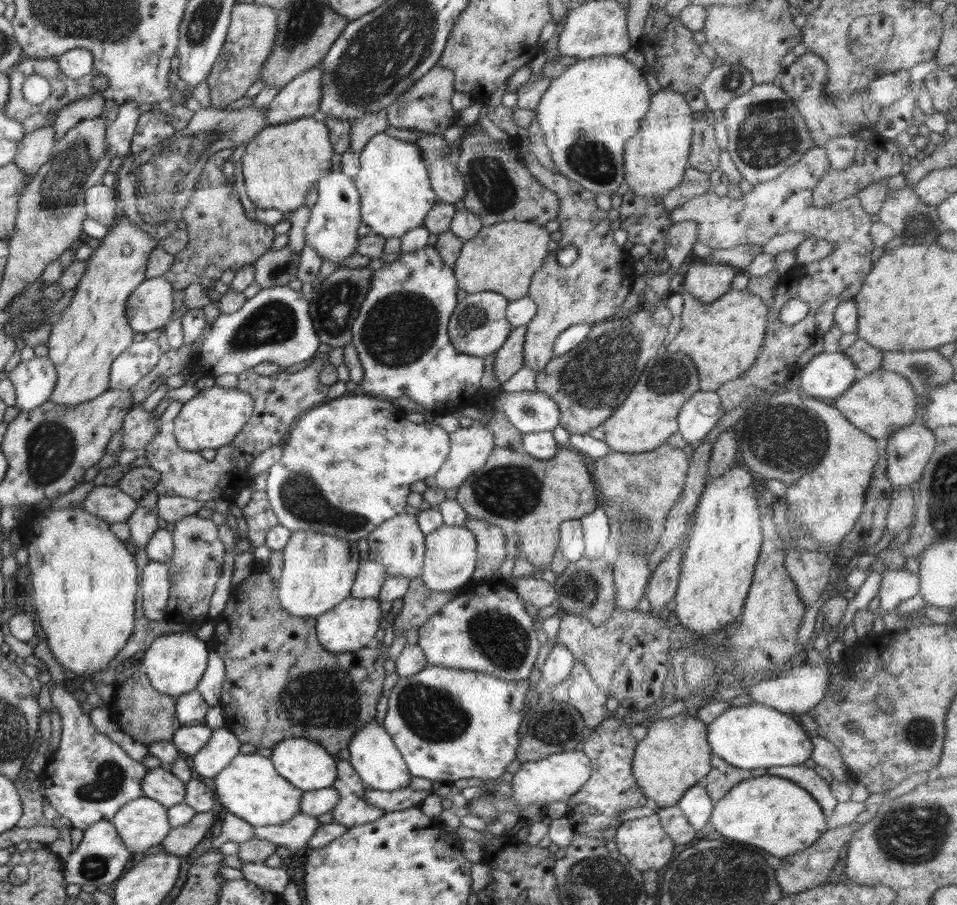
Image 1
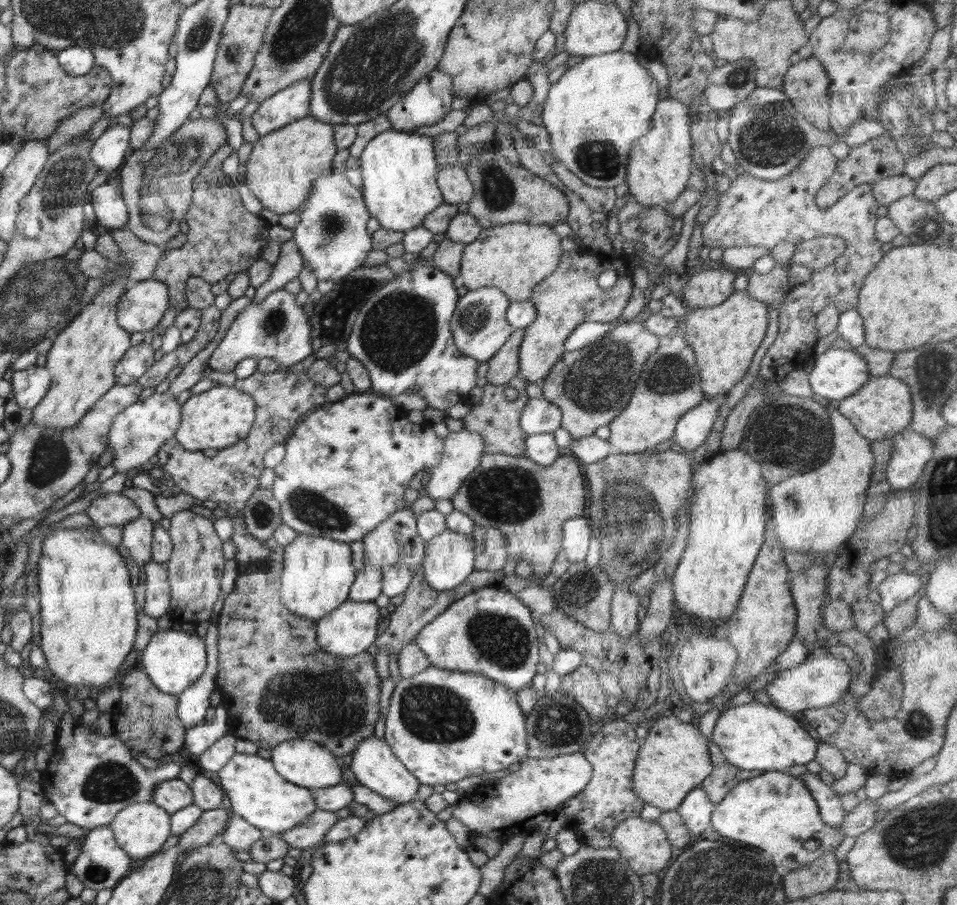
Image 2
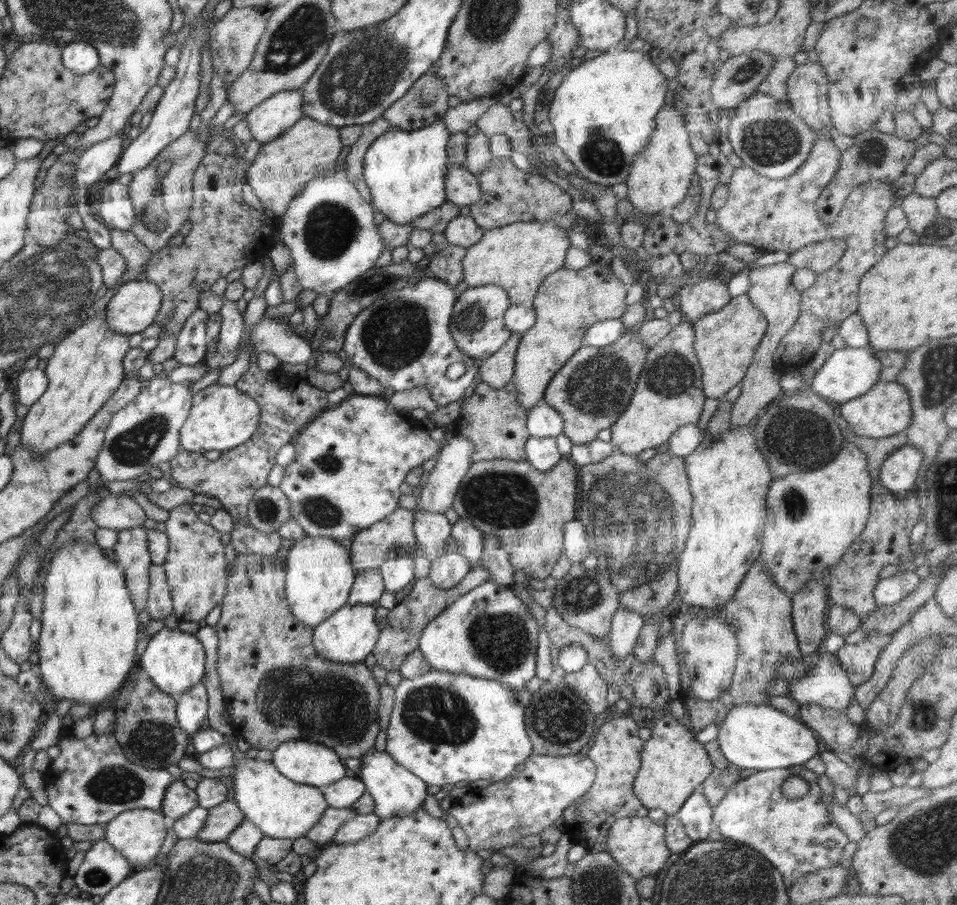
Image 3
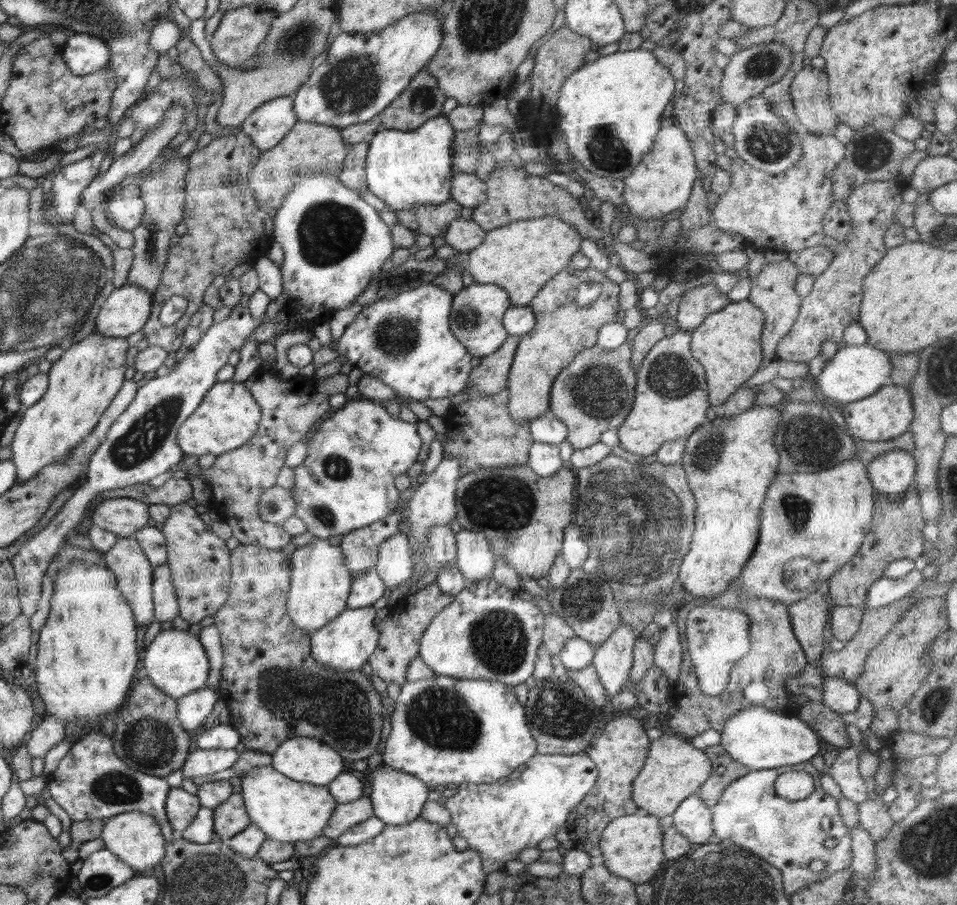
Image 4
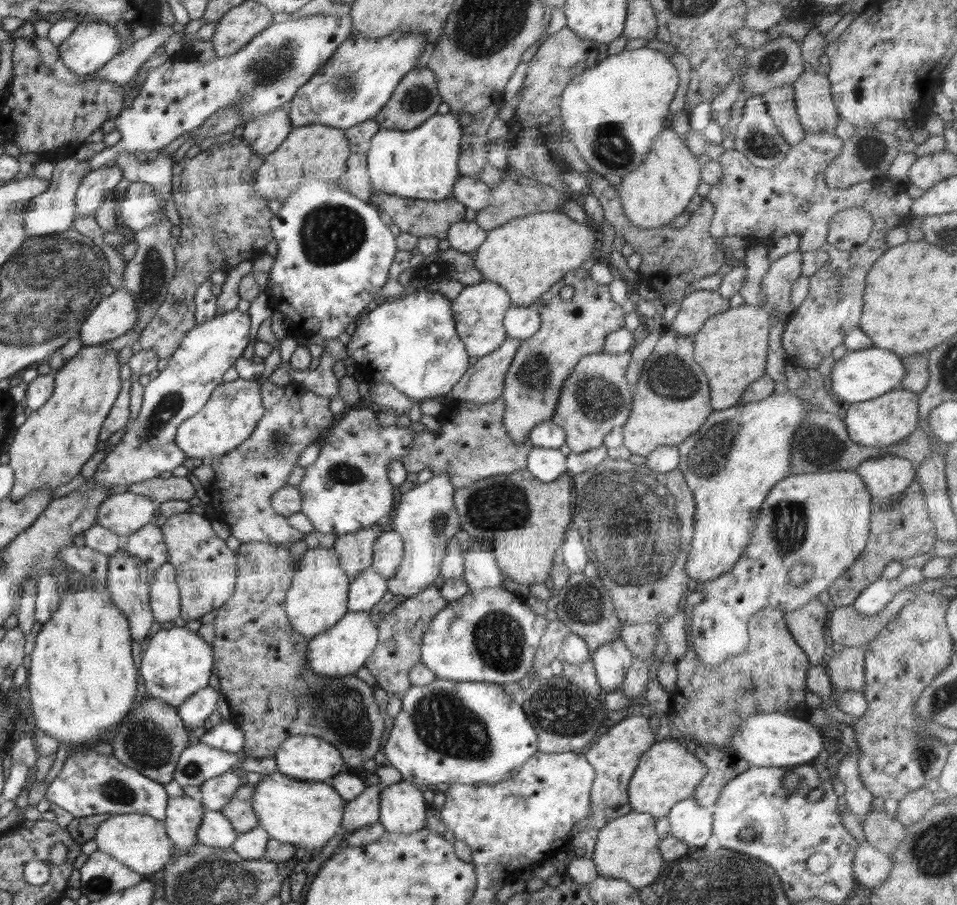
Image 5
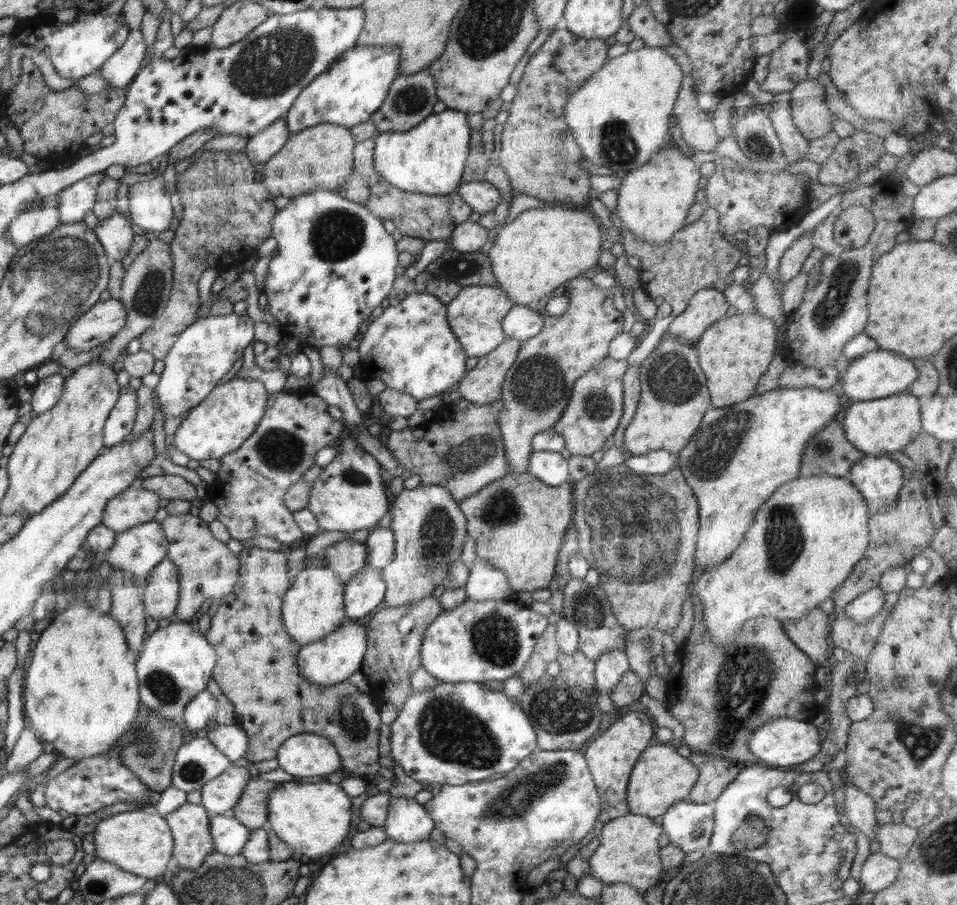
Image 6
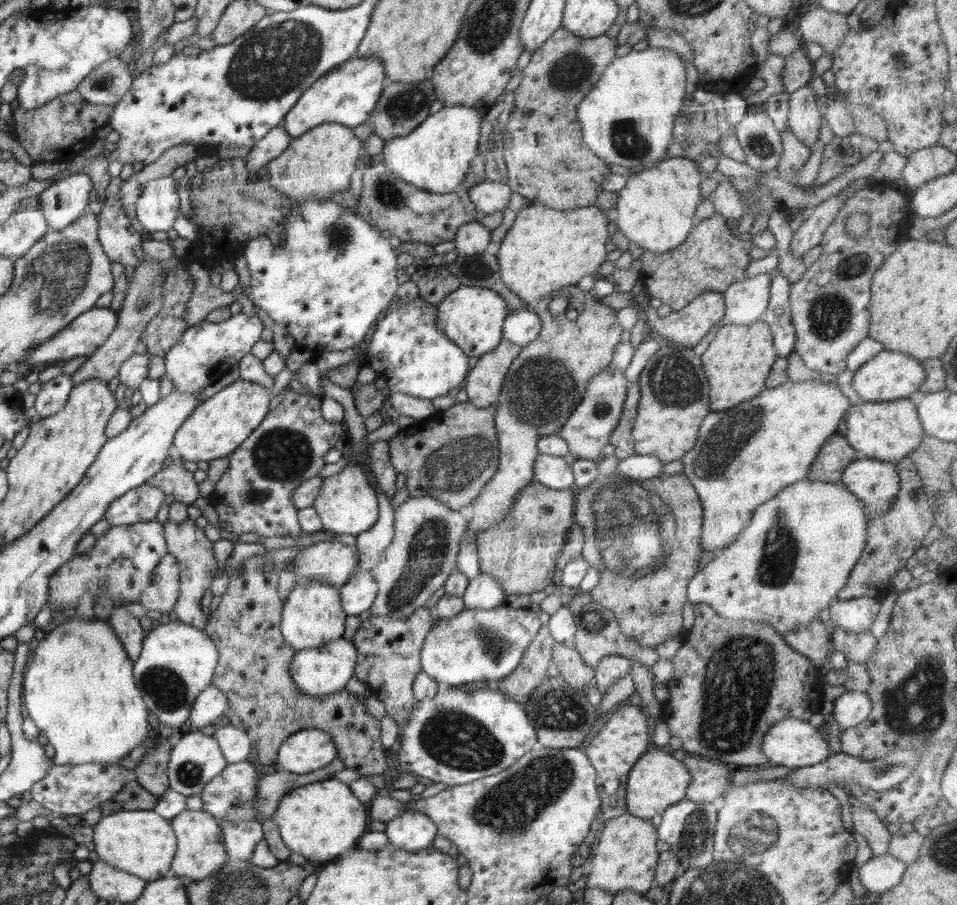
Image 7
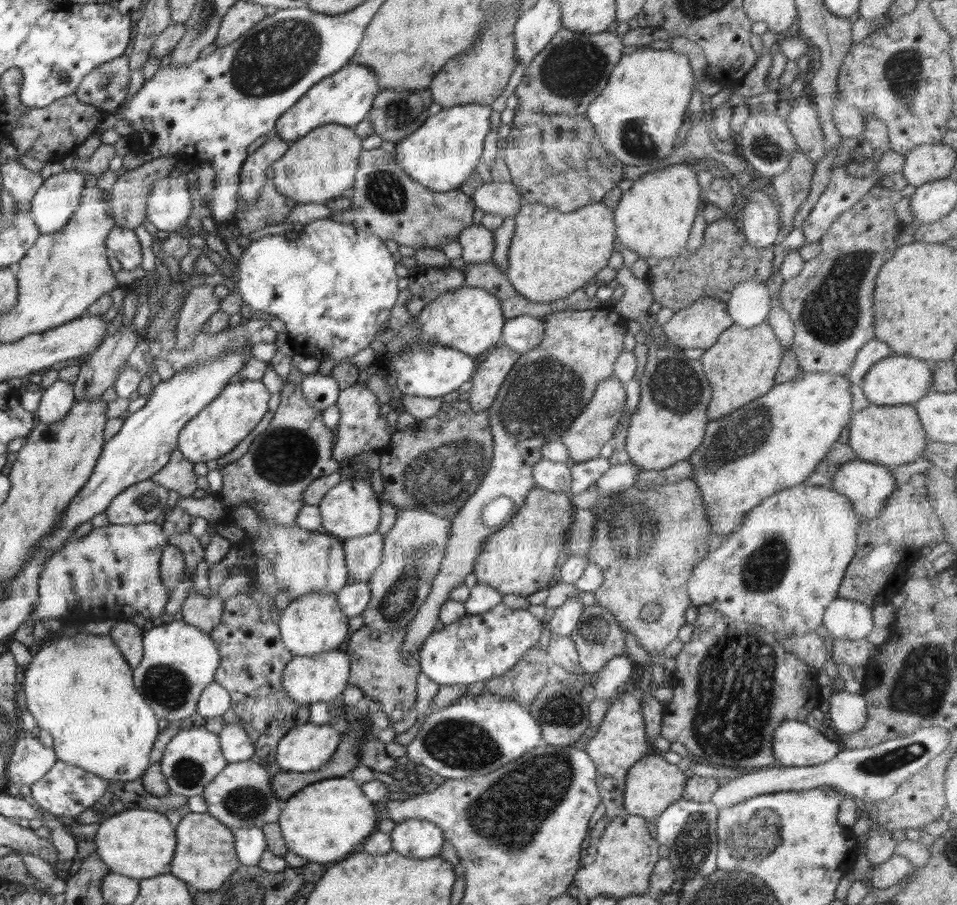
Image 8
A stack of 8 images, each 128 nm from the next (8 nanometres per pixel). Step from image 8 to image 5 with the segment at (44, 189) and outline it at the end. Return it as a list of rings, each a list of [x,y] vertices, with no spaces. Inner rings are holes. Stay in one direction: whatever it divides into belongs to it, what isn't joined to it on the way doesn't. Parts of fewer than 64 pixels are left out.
[[[118,166],[102,167],[90,171],[80,183],[75,198],[75,214],[77,216],[94,215],[101,203],[109,198],[109,193],[115,191],[116,184],[123,178],[122,169]]]

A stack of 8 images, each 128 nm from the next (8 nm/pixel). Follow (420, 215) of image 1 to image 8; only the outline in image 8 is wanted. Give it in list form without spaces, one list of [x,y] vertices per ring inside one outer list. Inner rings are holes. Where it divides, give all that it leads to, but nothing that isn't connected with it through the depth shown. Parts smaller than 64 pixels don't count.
[[[465,104],[442,109],[430,115],[417,132],[396,143],[393,153],[398,166],[412,179],[434,192],[458,189],[480,162],[484,140],[491,132],[488,104]]]

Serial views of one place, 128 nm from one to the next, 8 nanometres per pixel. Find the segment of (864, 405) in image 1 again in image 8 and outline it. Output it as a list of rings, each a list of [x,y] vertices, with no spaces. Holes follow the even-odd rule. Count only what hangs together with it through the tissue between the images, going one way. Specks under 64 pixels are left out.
[[[870,403],[867,407],[853,413],[848,426],[848,445],[857,454],[858,460],[884,465],[889,468],[902,464],[910,464],[922,457],[927,446],[928,436],[920,422],[917,410],[911,404],[877,405]]]

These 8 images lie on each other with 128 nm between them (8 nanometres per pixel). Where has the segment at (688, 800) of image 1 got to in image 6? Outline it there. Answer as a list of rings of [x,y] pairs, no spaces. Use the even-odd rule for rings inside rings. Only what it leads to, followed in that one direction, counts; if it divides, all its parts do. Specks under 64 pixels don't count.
[[[691,800],[678,801],[666,810],[662,816],[663,835],[670,839],[670,844],[680,847],[685,853],[708,849],[714,828],[714,810],[711,803],[695,803]]]

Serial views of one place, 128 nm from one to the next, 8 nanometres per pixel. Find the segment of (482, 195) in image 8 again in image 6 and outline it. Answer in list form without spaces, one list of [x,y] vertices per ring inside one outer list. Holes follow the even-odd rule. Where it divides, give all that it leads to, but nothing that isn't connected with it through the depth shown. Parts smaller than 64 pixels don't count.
[[[486,181],[462,182],[457,191],[462,200],[481,215],[490,212],[502,200],[501,192]]]

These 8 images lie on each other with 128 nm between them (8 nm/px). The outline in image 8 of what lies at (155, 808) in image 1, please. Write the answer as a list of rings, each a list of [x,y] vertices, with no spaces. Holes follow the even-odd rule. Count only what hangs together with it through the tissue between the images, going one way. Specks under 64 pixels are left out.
[[[134,808],[104,820],[94,838],[96,853],[111,872],[138,880],[150,879],[171,870],[177,844],[174,826],[154,810]]]

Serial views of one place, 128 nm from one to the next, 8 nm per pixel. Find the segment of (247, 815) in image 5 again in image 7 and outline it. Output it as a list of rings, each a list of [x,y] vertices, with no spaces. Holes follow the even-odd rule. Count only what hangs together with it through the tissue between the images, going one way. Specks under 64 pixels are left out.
[[[335,758],[328,766],[312,772],[312,774],[292,774],[290,771],[276,771],[274,774],[263,776],[257,784],[256,809],[258,809],[257,822],[272,819],[280,799],[292,789],[320,782],[330,778],[334,772],[344,770],[346,766],[339,759]]]

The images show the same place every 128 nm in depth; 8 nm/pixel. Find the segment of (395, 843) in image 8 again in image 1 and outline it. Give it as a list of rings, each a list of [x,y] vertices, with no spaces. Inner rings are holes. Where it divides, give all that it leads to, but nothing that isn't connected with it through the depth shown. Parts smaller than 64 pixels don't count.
[[[375,718],[368,721],[350,739],[348,750],[352,768],[367,786],[385,791],[395,791],[409,786],[412,775],[407,764],[383,724],[378,723]]]

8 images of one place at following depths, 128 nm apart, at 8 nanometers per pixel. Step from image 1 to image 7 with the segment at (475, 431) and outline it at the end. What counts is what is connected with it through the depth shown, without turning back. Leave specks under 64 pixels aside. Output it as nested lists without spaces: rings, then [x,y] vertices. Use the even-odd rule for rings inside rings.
[[[428,495],[408,497],[394,511],[395,533],[392,542],[386,548],[380,564],[370,570],[378,585],[378,592],[369,610],[371,616],[404,620],[412,616],[418,608],[425,606],[426,600],[441,586],[444,586],[448,576],[457,569],[458,551],[462,537],[467,532],[469,519],[466,512],[454,510],[441,500]]]

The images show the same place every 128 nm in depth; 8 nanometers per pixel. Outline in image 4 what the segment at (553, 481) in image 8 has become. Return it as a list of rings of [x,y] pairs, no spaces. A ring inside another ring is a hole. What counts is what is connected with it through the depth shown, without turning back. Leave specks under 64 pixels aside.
[[[533,441],[526,466],[535,474],[548,477],[567,466],[567,463],[560,459],[559,445]]]

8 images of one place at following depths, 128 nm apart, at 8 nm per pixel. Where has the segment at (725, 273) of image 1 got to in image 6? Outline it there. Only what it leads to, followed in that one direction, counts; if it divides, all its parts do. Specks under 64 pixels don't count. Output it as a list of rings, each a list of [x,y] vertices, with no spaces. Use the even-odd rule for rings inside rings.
[[[702,289],[689,300],[687,307],[670,323],[668,336],[695,345],[716,321],[726,316],[729,304],[718,289]]]

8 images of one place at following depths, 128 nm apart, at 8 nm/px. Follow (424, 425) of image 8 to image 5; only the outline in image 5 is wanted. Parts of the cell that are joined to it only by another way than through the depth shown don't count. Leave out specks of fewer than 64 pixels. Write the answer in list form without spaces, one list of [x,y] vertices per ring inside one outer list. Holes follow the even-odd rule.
[[[502,395],[490,403],[458,400],[444,403],[442,411],[435,416],[441,424],[441,432],[434,434],[425,429],[422,433],[415,433],[410,454],[403,460],[404,468],[408,473],[420,473],[427,468],[433,476],[446,472],[455,489],[472,485],[488,476],[527,469],[527,456],[534,446],[530,439],[515,443],[510,438],[503,425],[504,410]]]

